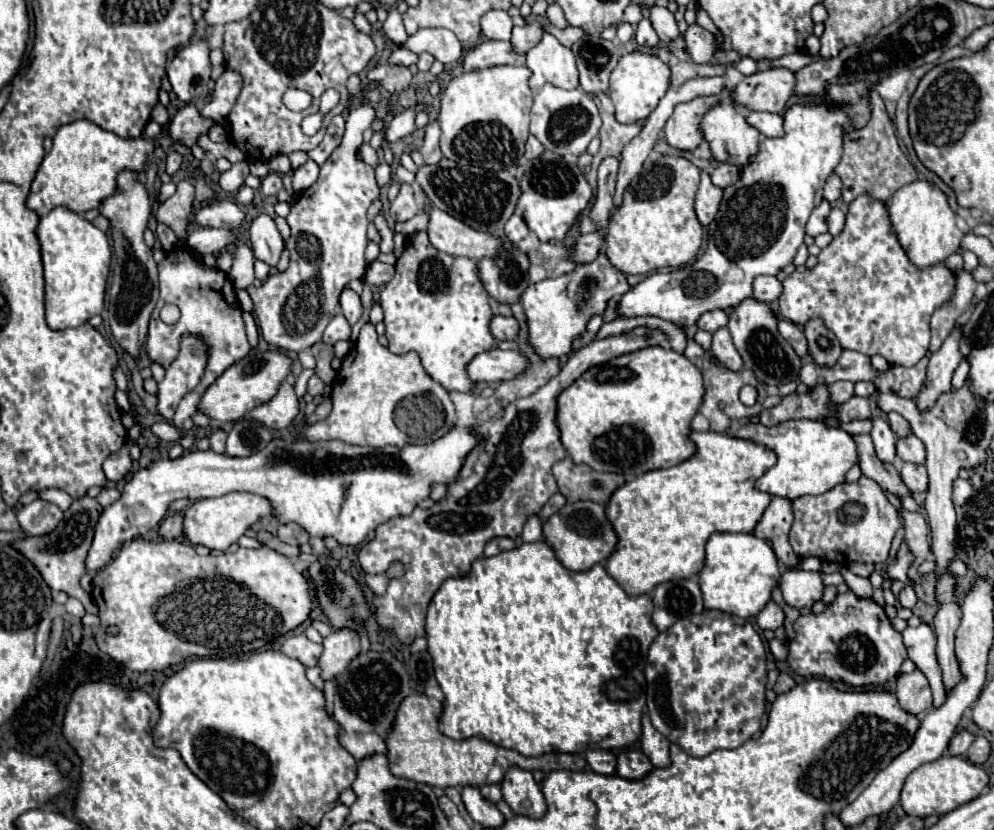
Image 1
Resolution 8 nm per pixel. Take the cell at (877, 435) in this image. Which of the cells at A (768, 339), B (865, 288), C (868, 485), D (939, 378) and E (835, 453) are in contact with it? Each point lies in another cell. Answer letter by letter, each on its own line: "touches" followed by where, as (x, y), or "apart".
A: apart
B: apart
C: apart
D: apart
E: apart

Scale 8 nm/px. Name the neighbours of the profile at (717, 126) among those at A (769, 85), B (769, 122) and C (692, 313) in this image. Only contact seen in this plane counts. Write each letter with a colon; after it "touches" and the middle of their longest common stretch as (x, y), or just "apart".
A: touches (738, 107)
B: touches (752, 125)
C: touches (754, 155)

